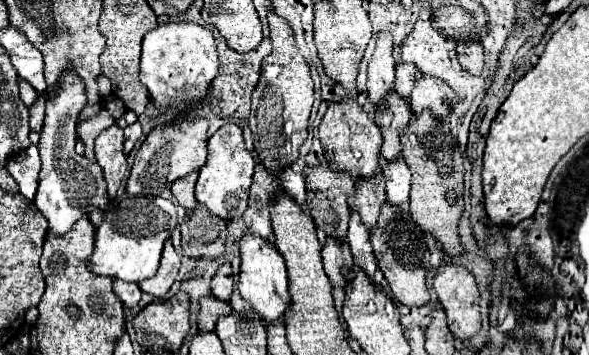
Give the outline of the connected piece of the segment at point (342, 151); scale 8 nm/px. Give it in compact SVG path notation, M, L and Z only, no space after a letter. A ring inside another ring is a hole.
M349 99L347 103L331 103L321 125L319 139L333 171L349 173L355 179L371 179L379 169L379 153L381 153L381 131L373 119L357 105L357 101Z

